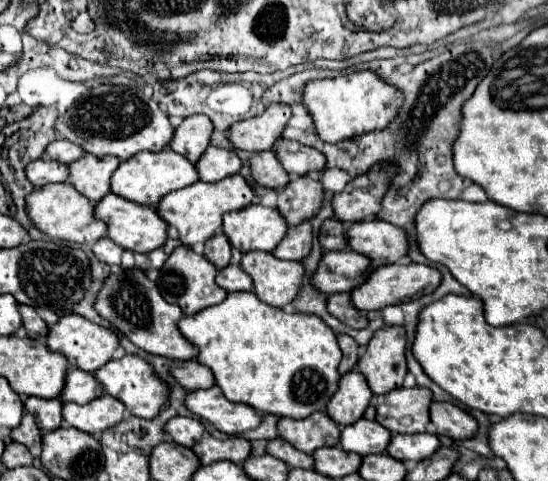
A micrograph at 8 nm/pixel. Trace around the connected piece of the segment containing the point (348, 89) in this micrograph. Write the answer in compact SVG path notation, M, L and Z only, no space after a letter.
M359 70L341 74L331 80L313 80L305 86L303 102L307 104L317 134L325 142L341 142L351 136L361 136L373 130L385 130L403 108L403 92L385 82L377 72Z

